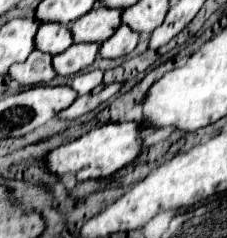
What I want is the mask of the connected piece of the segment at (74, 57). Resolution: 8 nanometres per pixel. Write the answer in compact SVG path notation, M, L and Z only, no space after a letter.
M96 43L72 45L64 53L58 53L58 55L52 57L54 71L58 75L74 75L74 73L86 69L94 61L96 53L98 53L98 45Z

